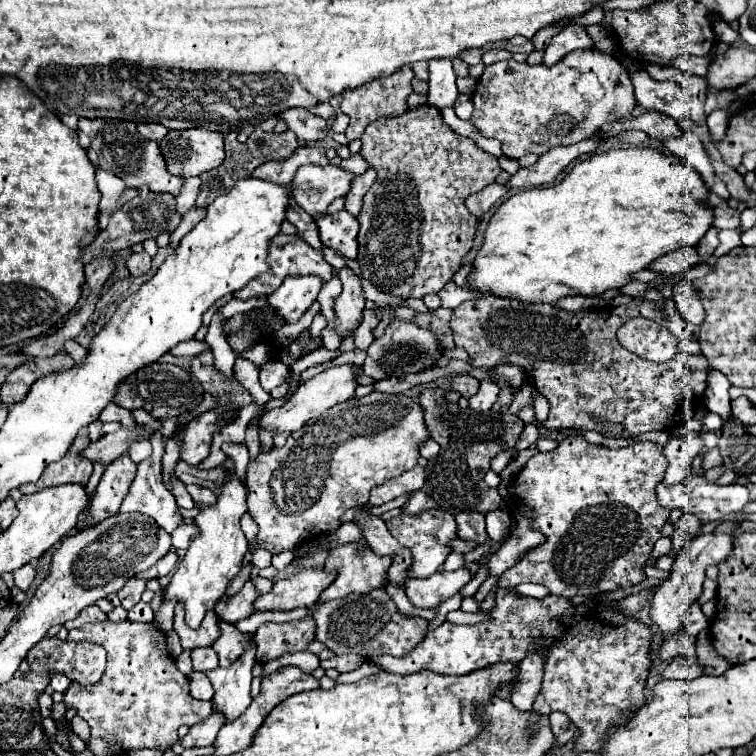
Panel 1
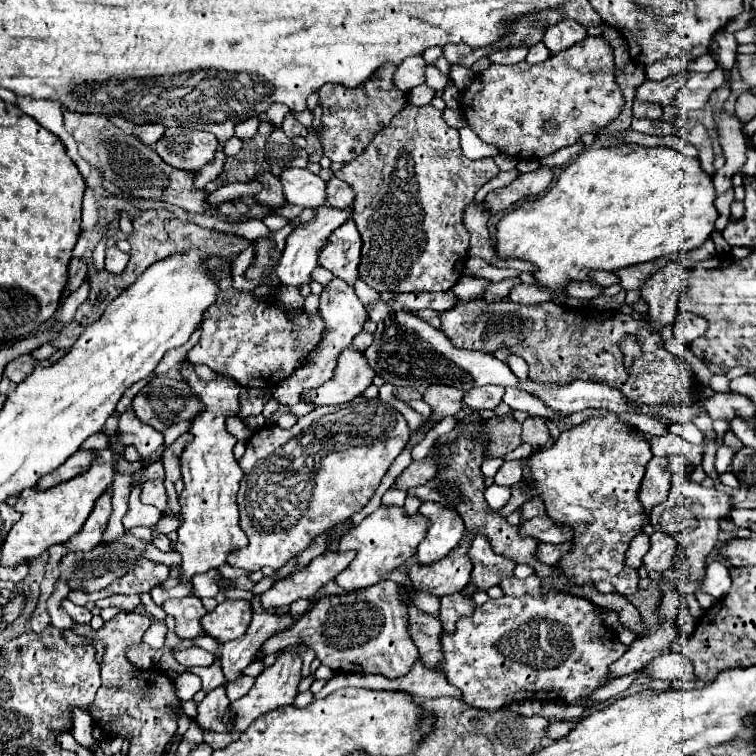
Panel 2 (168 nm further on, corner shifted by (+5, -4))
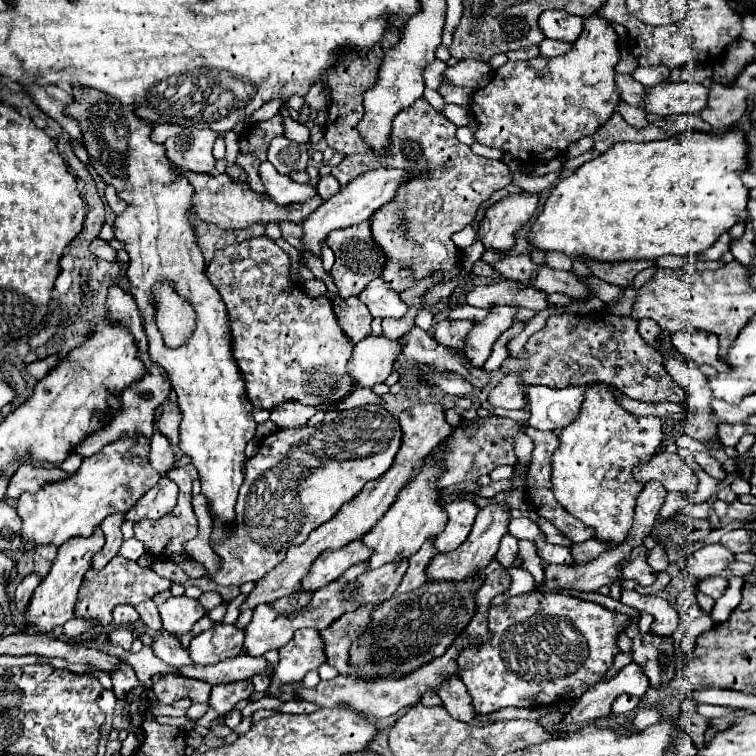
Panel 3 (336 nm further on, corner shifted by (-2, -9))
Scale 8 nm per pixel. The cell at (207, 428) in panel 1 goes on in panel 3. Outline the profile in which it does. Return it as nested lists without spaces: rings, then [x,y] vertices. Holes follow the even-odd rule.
[[[188,464],[188,466],[178,466],[178,468],[174,468],[174,470],[170,470],[168,472],[168,478],[170,480],[174,480],[176,484],[178,484],[178,488],[180,488],[180,494],[178,494],[178,504],[164,516],[164,518],[160,518],[160,520],[154,520],[154,522],[146,522],[146,520],[142,520],[142,522],[136,522],[134,524],[134,538],[136,540],[140,540],[142,544],[144,544],[144,548],[146,548],[146,552],[148,554],[152,554],[154,558],[170,558],[172,554],[184,554],[184,556],[188,556],[186,552],[184,552],[184,542],[186,540],[192,540],[196,534],[198,534],[198,522],[196,522],[196,514],[194,514],[194,510],[192,510],[192,504],[190,504],[190,498],[192,498],[192,480],[196,478],[198,474],[196,474],[196,468],[192,466],[192,464]]]

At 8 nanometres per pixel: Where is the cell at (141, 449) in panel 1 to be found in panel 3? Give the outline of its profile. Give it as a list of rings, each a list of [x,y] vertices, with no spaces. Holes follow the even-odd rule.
[[[154,430],[152,438],[150,438],[150,446],[152,446],[152,450],[150,450],[150,464],[152,464],[160,474],[170,472],[170,470],[176,466],[178,456],[176,456],[176,452],[170,448],[168,440],[166,440],[158,430]]]

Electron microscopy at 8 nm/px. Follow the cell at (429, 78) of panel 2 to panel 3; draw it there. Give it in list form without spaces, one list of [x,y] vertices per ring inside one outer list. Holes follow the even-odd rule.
[[[462,60],[454,66],[448,66],[446,72],[442,74],[448,82],[458,84],[458,86],[470,86],[470,88],[482,88],[484,86],[484,76],[486,82],[492,78],[494,68],[490,62],[478,62],[478,60]]]

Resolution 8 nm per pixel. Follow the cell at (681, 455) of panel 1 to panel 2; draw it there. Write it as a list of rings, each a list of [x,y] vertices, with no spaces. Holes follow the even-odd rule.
[[[653,457],[647,465],[645,479],[641,483],[639,501],[643,503],[645,511],[649,513],[653,505],[659,505],[667,499],[671,489],[671,469],[667,457]]]

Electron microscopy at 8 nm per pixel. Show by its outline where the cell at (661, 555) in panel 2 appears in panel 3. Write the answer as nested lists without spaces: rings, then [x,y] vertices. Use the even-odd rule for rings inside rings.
[[[646,552],[636,554],[636,558],[622,568],[622,578],[636,580],[640,586],[652,586],[656,582],[658,572],[652,570],[646,560],[648,560],[648,554]]]

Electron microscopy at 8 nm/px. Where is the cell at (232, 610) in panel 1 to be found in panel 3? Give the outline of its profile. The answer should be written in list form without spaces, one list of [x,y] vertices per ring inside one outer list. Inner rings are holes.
[[[216,624],[212,630],[198,634],[190,642],[190,658],[194,664],[216,664],[226,658],[240,654],[244,644],[244,632],[234,628],[234,624]]]

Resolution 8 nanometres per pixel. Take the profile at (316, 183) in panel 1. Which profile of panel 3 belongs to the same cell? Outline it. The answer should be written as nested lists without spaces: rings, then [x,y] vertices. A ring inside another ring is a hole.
[[[262,162],[258,168],[258,174],[266,188],[266,196],[276,204],[286,206],[292,202],[302,202],[316,194],[316,186],[292,182],[288,176],[278,174],[270,162]]]

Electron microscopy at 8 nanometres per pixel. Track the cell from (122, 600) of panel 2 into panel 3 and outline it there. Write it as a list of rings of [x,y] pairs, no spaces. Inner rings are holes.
[[[116,606],[114,608],[114,624],[116,626],[128,626],[138,622],[138,612],[132,606]]]

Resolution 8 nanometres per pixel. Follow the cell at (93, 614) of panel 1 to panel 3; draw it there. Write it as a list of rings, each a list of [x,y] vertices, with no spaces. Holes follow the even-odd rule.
[[[96,528],[92,538],[74,536],[72,540],[66,540],[66,544],[62,544],[58,548],[58,556],[52,562],[48,576],[34,590],[34,596],[30,598],[30,604],[24,612],[24,628],[38,628],[40,634],[52,634],[56,626],[62,626],[64,622],[74,618],[74,604],[76,604],[78,588],[82,584],[82,576],[90,568],[92,556],[102,550],[104,542],[106,542],[104,532],[100,528]]]

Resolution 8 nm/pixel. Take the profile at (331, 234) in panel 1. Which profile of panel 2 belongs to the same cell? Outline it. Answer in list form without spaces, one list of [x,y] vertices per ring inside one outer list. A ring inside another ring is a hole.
[[[347,219],[341,227],[337,227],[325,241],[319,251],[319,265],[329,269],[335,277],[343,277],[349,285],[357,279],[357,265],[361,253],[361,237],[353,223]]]

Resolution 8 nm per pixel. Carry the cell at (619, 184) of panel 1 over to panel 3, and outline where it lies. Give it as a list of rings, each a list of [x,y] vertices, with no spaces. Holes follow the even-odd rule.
[[[728,128],[720,134],[686,130],[666,140],[642,144],[616,142],[604,154],[584,162],[576,172],[554,186],[528,240],[542,252],[558,250],[572,258],[586,256],[600,262],[656,260],[666,254],[690,256],[702,252],[734,224],[750,222],[746,210],[750,190],[740,182],[740,172],[744,172],[750,162],[748,152],[750,146],[742,128]]]

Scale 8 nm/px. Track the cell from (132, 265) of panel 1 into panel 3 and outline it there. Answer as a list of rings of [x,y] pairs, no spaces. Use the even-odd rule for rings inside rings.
[[[94,238],[90,242],[90,252],[102,260],[108,260],[108,262],[114,262],[116,260],[116,250],[110,248],[108,242],[104,242],[102,238]]]

